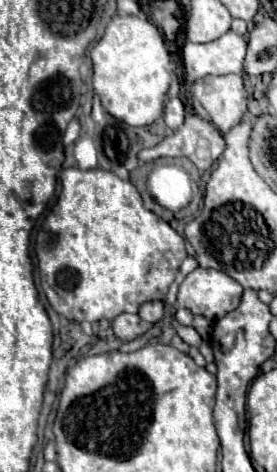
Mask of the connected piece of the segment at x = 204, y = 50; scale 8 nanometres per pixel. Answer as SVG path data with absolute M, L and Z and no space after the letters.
M232 30L208 44L186 42L182 50L188 80L198 80L210 74L240 74L244 56L246 40Z

